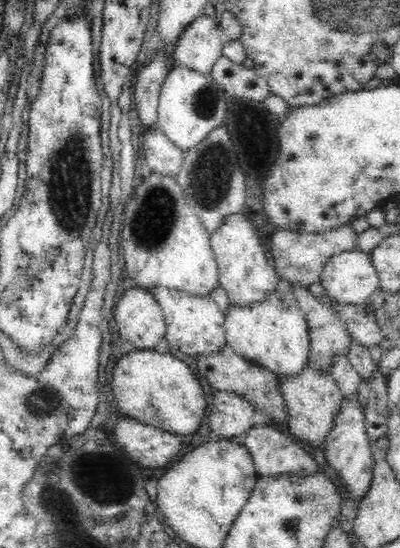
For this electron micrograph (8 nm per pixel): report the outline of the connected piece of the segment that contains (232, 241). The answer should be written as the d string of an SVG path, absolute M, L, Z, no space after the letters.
M244 213L227 216L223 224L210 234L210 239L218 266L219 285L227 291L232 304L248 308L266 299L266 296L276 289L281 276L273 267L268 252L264 251L254 224Z

